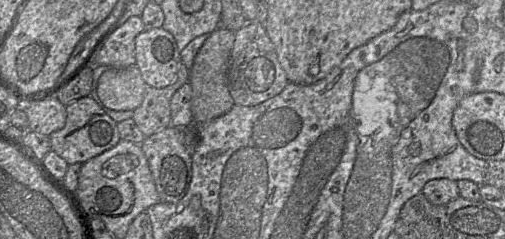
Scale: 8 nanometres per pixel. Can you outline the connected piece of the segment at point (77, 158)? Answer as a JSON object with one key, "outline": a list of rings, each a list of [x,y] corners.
{"outline":[[[90,97],[74,100],[66,106],[65,126],[49,135],[51,149],[69,165],[85,163],[91,158],[113,148],[121,140],[117,123]]]}

